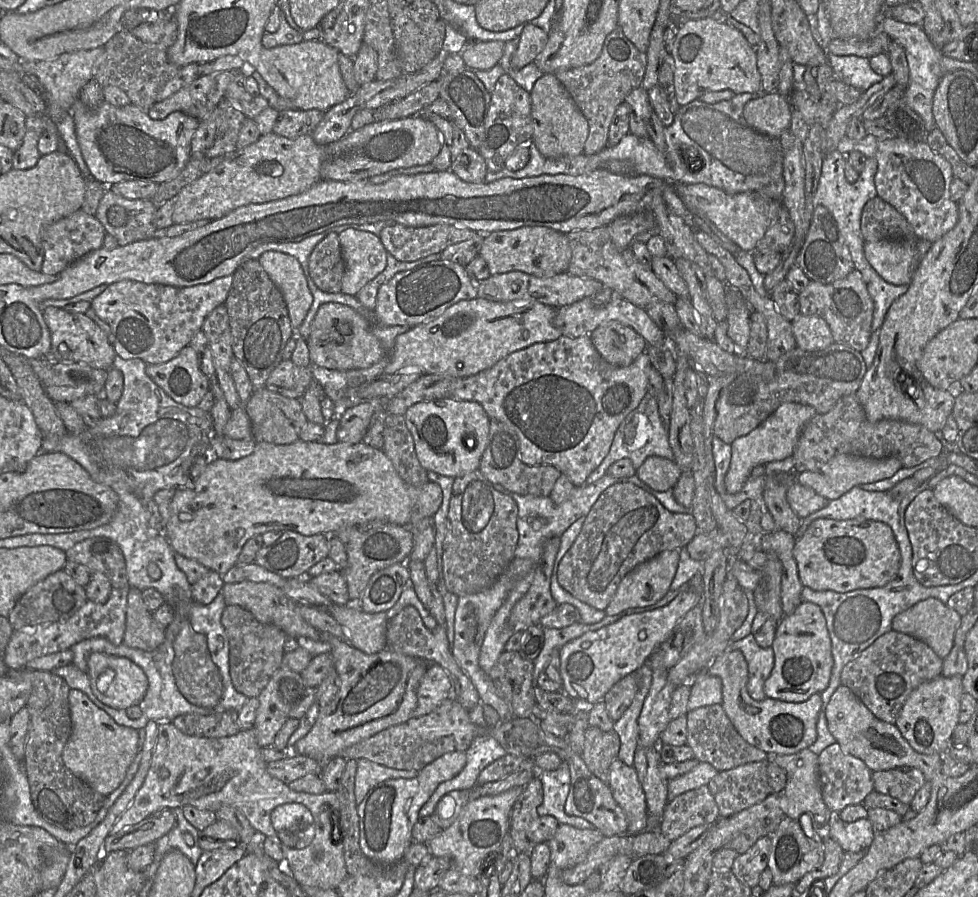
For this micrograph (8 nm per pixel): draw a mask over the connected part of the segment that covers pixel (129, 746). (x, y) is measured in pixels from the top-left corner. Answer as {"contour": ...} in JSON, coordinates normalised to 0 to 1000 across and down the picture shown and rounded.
{"contour":[[[72,767],[70,779],[74,814],[64,834],[64,849],[76,864],[108,889],[126,871],[131,855],[139,843],[141,814],[120,807],[80,768]]]}

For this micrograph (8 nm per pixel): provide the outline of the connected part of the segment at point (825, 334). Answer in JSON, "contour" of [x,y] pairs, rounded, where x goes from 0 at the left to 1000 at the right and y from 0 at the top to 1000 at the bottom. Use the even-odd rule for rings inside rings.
{"contour":[[[818,349],[809,361],[814,385],[820,390],[839,390],[854,381],[847,360],[838,352]]]}

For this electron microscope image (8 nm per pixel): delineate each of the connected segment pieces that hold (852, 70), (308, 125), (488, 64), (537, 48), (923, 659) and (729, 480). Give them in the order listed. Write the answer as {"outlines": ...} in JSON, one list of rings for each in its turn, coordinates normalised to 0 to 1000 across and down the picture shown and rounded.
{"outlines":[[[[847,60],[847,68],[854,81],[854,87],[881,103],[903,88],[902,84],[894,80],[889,65],[885,64]]],[[[324,122],[318,123],[290,123],[285,126],[279,142],[279,148],[301,155],[317,149],[330,133],[332,125]]],[[[514,46],[480,47],[470,59],[481,78],[500,78],[510,70],[514,62]]],[[[539,26],[531,39],[530,52],[522,64],[524,76],[531,78],[545,69],[559,49],[560,38],[552,30]]],[[[910,702],[897,711],[860,748],[860,763],[867,766],[900,803],[915,806],[930,773],[941,763],[963,753],[964,735],[946,716]]],[[[801,449],[771,479],[752,489],[747,494],[747,514],[740,535],[742,547],[745,551],[756,548],[772,520],[810,508],[822,475],[835,462],[835,458],[827,452]]]]}

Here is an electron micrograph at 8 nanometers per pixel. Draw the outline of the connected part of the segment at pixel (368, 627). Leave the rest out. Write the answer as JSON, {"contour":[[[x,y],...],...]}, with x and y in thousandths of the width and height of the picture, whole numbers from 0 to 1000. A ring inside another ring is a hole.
{"contour":[[[364,673],[338,677],[338,687],[356,706],[356,715],[374,729],[382,729],[395,722],[395,682],[374,683]]]}

